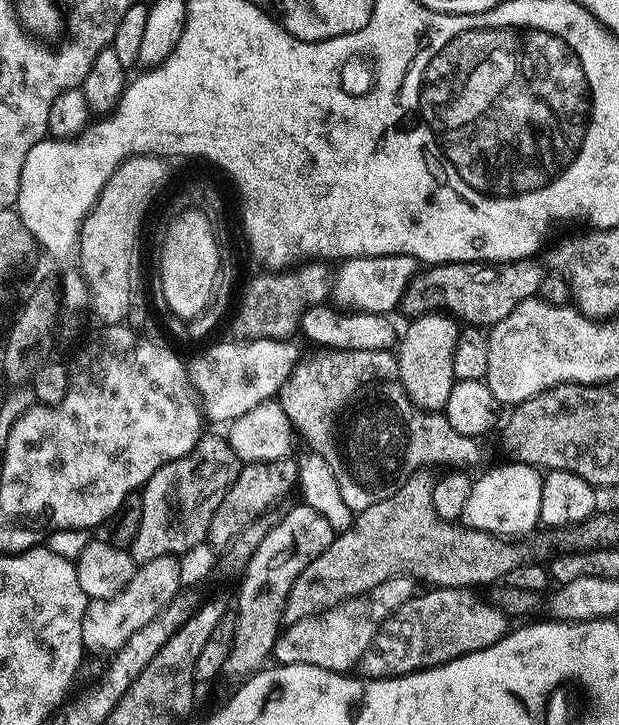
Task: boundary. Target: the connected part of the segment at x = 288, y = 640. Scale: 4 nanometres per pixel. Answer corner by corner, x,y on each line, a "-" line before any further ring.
372,598
347,601
339,610
321,612
319,616
303,621
302,627
285,627
274,642
271,659
277,665
309,664
331,672
351,673
352,667
355,669
359,665
360,659
372,645
374,634
385,618
385,613
380,613
379,606

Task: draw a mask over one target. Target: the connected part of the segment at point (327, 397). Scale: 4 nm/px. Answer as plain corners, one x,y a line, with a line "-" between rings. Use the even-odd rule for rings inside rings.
320,350
313,360
308,358
301,359
296,365
296,369
290,374
290,378
286,378
286,382
281,386
278,393
278,403
282,406
282,410
288,416
288,421
292,424
293,429
297,433
300,432
308,439
307,447
311,451
322,454
322,458
326,458
326,463
330,465
330,470
334,470
334,478
338,480
338,490
342,492
342,502
346,502
346,506
350,506
350,510
357,514
362,510
366,510
368,506
373,506
376,502
390,498
403,483
418,471
419,468
435,469
436,464
452,464
448,466
468,466
472,460
472,452
476,452
480,448
481,441
479,439
460,434
450,426
444,414
436,410
425,410
417,408
412,403
412,399
406,394
406,390
399,380
400,371
398,370
398,362
395,355
391,351
385,350
-
376,404
380,404
380,416
385,420
385,424
380,424
376,428

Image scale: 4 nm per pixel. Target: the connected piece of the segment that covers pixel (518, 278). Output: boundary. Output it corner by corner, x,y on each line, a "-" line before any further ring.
529,258
511,260
505,264
477,262
475,264
434,264
425,267
417,273
407,291
404,292
402,312
405,312
405,317
415,318
425,316
428,312
445,310
462,320
464,318
463,323
468,326
497,324
502,322
502,318
506,318
506,314
510,314
510,310
514,310
514,306
533,299
539,293
546,268
543,263
540,265
538,261
539,259

